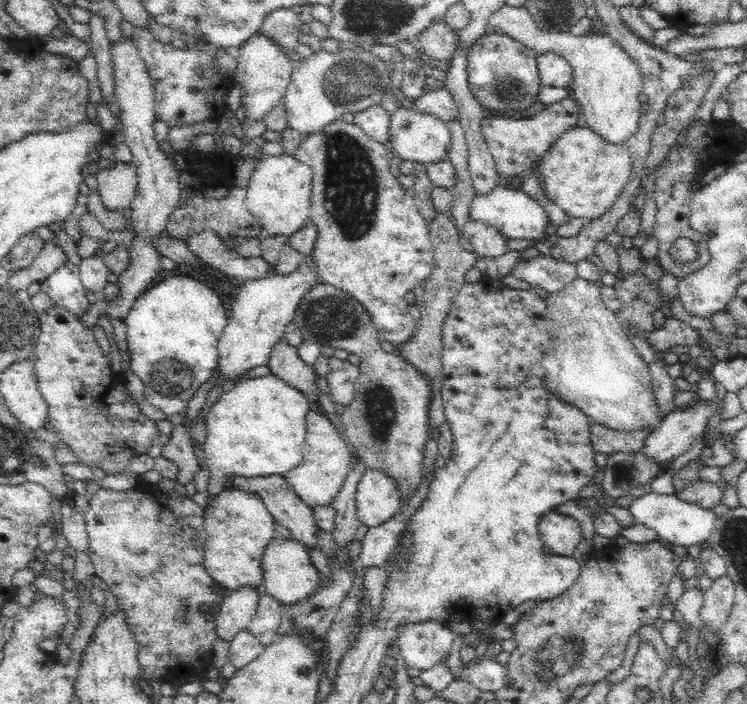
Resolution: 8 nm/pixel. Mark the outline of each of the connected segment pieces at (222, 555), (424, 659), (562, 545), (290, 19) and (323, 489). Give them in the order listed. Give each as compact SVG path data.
M224 490L221 494L210 497L204 509L205 538L204 562L207 573L215 580L218 588L235 591L240 587L260 586L263 582L261 560L268 543L275 537L275 518L267 509L264 501L256 494L240 490Z
M436 622L398 626L399 652L407 668L428 670L447 662L455 634L450 627Z
M557 511L544 514L538 523L538 534L552 554L563 557L572 556L583 538L578 521Z
M278 8L262 18L261 31L268 38L280 43L281 48L286 51L295 69L300 66L300 58L295 51L299 44L299 26L298 14L294 14L291 8Z
M309 409L305 423L307 431L303 444L303 457L300 464L285 472L283 477L292 491L308 506L328 506L342 489L344 478L350 472L354 454L340 430L322 411L314 412Z

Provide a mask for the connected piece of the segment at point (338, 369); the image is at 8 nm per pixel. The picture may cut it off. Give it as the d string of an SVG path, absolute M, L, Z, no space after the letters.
M329 359L329 370L325 378L329 382L330 398L335 403L348 406L355 397L354 382L358 378L359 367L350 361Z

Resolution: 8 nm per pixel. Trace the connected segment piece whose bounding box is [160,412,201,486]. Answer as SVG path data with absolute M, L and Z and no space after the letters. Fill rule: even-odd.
M185 414L169 418L174 426L172 437L162 447L160 457L172 461L178 467L176 484L188 485L194 480L195 475L200 475L200 464L194 455L192 439L188 434L188 426L184 425Z

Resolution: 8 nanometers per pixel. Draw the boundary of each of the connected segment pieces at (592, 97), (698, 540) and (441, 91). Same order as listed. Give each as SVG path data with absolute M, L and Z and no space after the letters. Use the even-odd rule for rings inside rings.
M507 5L488 16L486 30L504 33L516 39L534 50L537 56L552 51L564 57L573 68L570 86L588 128L612 144L627 142L634 134L641 117L638 96L643 92L643 78L637 60L614 42L606 30L582 36L574 36L570 32L551 33L540 30L532 15L523 7Z
M649 493L633 498L628 508L633 516L633 524L645 524L648 528L655 530L659 538L664 538L679 547L688 548L696 544L706 544L717 521L712 509L680 500L676 495Z
M436 88L428 93L423 93L416 99L411 107L418 113L426 113L444 122L458 117L458 107L445 88Z

